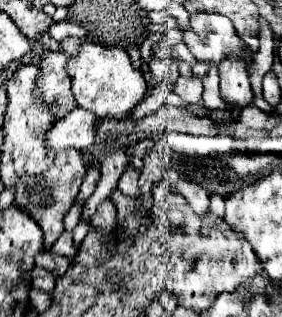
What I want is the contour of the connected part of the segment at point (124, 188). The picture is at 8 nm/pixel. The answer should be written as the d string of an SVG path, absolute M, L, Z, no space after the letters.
M130 160L122 178L118 180L118 190L126 196L140 196L140 186L138 186L138 176L142 172L142 160Z

